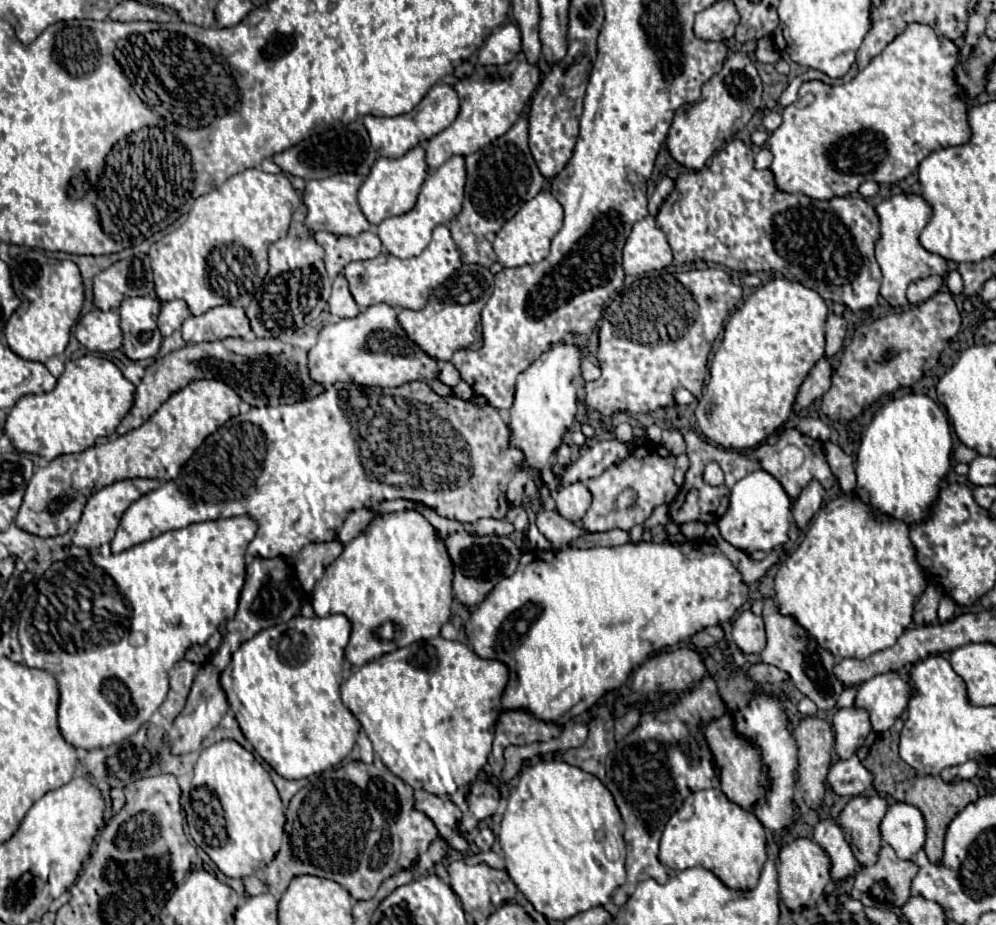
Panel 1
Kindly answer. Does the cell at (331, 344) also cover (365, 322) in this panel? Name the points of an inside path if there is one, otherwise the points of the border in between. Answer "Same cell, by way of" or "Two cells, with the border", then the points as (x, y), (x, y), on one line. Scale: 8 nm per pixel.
Same cell, by way of (335, 344)

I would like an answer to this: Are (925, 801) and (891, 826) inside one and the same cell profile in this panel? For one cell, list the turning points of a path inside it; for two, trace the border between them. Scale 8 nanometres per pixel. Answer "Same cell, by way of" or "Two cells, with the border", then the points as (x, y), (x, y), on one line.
Two cells, with the border (897, 802), (909, 803), (910, 805), (914, 805), (914, 807), (917, 807), (922, 812), (926, 824), (926, 842), (923, 850)

